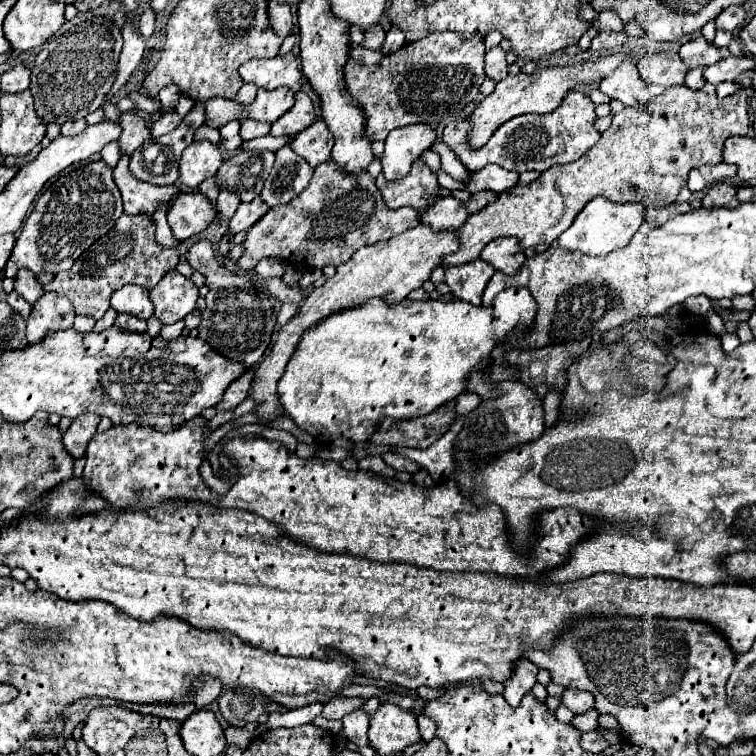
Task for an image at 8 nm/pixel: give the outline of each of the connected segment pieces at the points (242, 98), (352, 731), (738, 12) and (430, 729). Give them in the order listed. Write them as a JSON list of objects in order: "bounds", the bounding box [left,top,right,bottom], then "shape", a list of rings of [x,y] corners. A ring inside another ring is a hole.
[{"bounds":[236,83,256,103],"shape":[[[244,83],[242,89],[240,89],[238,95],[236,95],[236,101],[240,101],[240,103],[250,103],[254,97],[256,97],[256,87],[254,87],[252,83]]]},{"bounds":[344,709,368,747],"shape":[[[356,709],[352,713],[348,713],[344,719],[344,735],[348,737],[348,741],[356,743],[358,747],[368,745],[368,715],[362,709]]]},{"bounds":[716,7,746,31],"shape":[[[726,7],[718,17],[716,17],[716,29],[724,31],[738,31],[746,19],[744,7]]]},{"bounds":[417,715,437,741],"shape":[[[419,715],[417,722],[422,739],[424,741],[430,741],[435,736],[437,728],[436,723],[424,715]]]}]

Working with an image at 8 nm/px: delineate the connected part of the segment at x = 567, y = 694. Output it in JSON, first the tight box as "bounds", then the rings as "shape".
{"bounds":[562,689,594,715],"shape":[[[566,689],[562,695],[562,703],[576,715],[594,709],[594,697],[588,691],[578,691],[578,689]]]}

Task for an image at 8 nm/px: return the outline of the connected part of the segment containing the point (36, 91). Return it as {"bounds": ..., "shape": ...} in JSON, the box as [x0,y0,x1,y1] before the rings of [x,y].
{"bounds":[30,15,122,125],"shape":[[[102,15],[86,19],[64,33],[56,33],[36,55],[32,67],[30,93],[34,97],[36,115],[44,123],[62,125],[72,119],[84,119],[96,111],[116,81],[120,51],[122,33],[114,27],[112,19]]]}

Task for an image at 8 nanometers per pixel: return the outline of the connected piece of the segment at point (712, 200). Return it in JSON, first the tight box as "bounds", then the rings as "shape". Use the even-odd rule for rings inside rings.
{"bounds":[704,181,736,207],"shape":[[[720,181],[712,185],[708,195],[704,197],[704,207],[736,207],[736,187],[728,181]]]}

